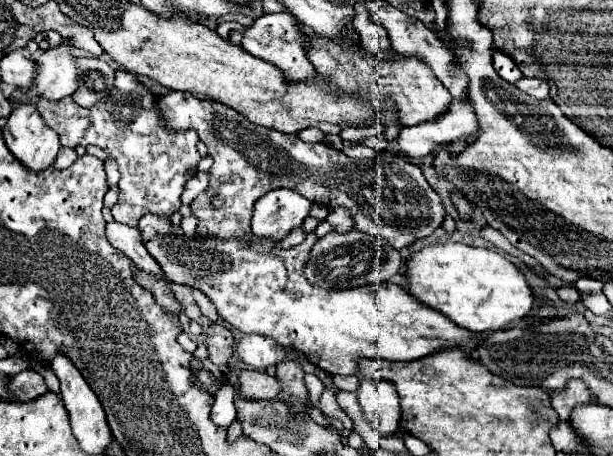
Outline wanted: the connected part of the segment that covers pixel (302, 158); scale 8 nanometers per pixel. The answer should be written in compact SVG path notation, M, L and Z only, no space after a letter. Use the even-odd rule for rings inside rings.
M171 91L165 97L157 99L159 113L163 115L165 123L171 129L193 129L199 139L207 145L209 157L213 157L213 165L209 169L209 185L207 189L191 203L193 215L199 219L195 237L217 237L217 239L239 239L239 241L251 241L253 233L249 229L251 211L255 201L265 195L267 191L287 187L303 197L307 197L311 203L321 205L339 205L351 213L353 229L371 233L379 239L385 239L391 247L397 251L411 245L417 239L429 237L437 227L441 227L445 219L445 207L435 193L435 189L425 181L421 169L407 161L407 157L397 153L381 151L375 159L351 159L343 151L333 149L331 145L321 143L303 143L297 135L281 133L269 127L261 127L245 119L235 109L221 105L217 101L201 101L193 97L191 93L179 93ZM213 197L219 197L223 201L221 207L213 207Z

